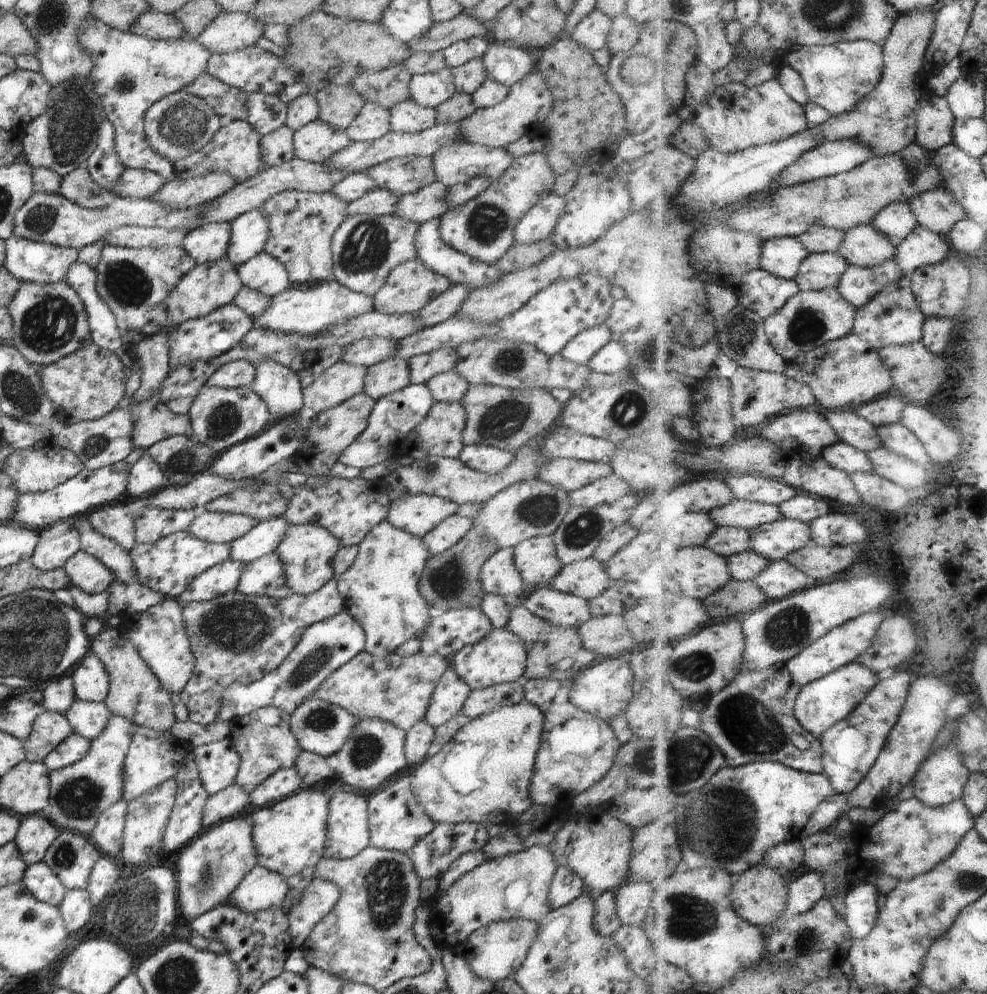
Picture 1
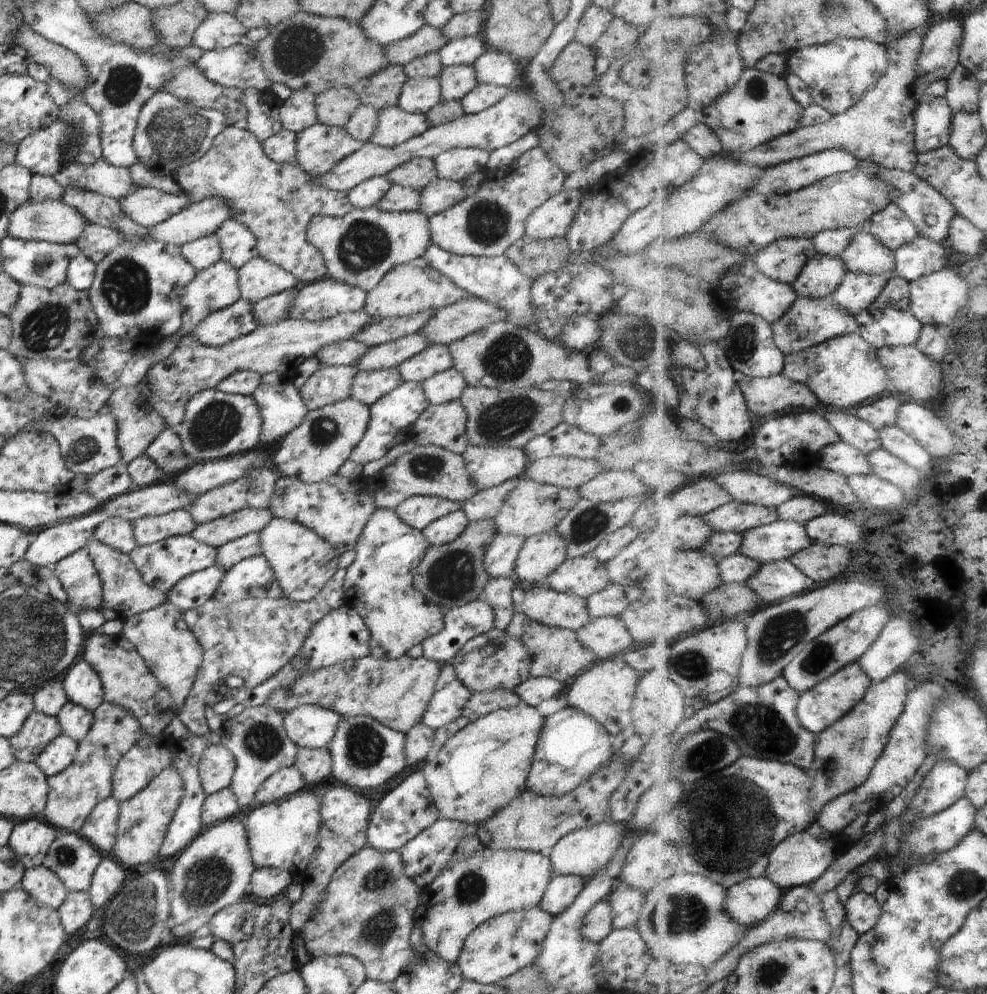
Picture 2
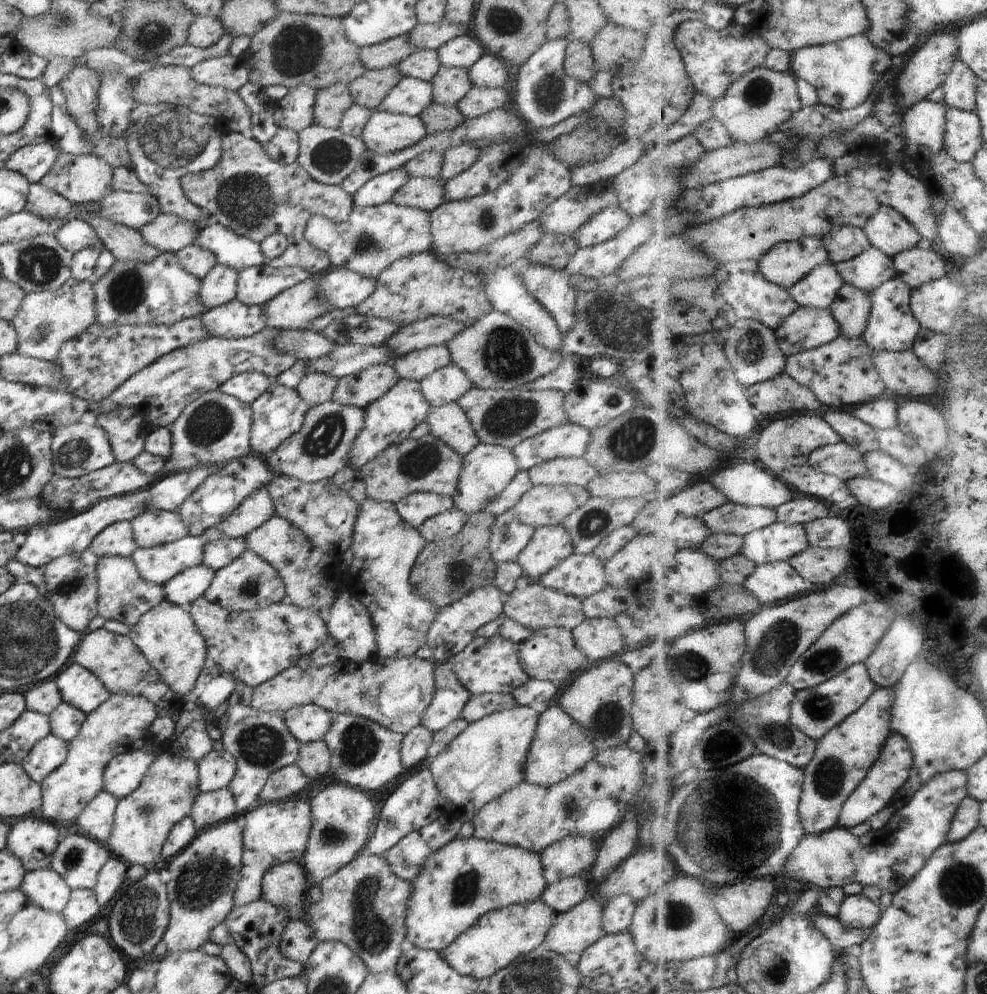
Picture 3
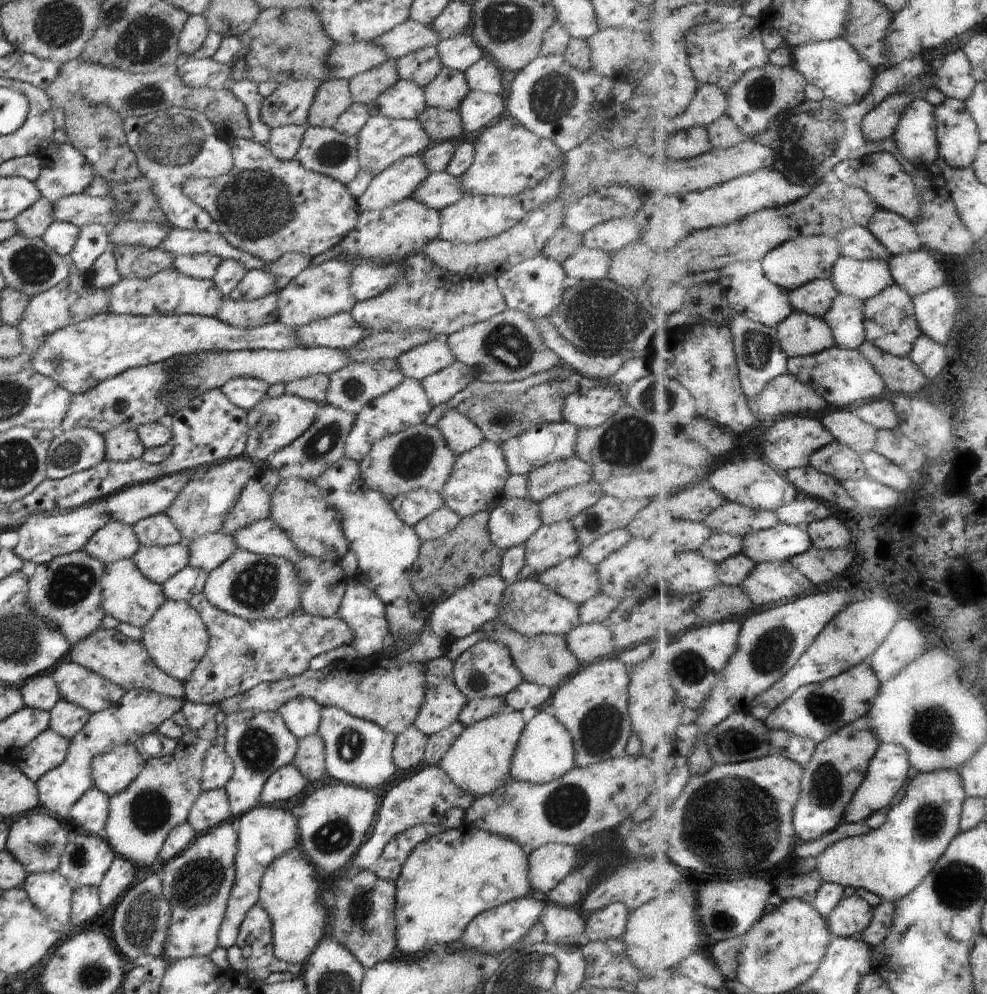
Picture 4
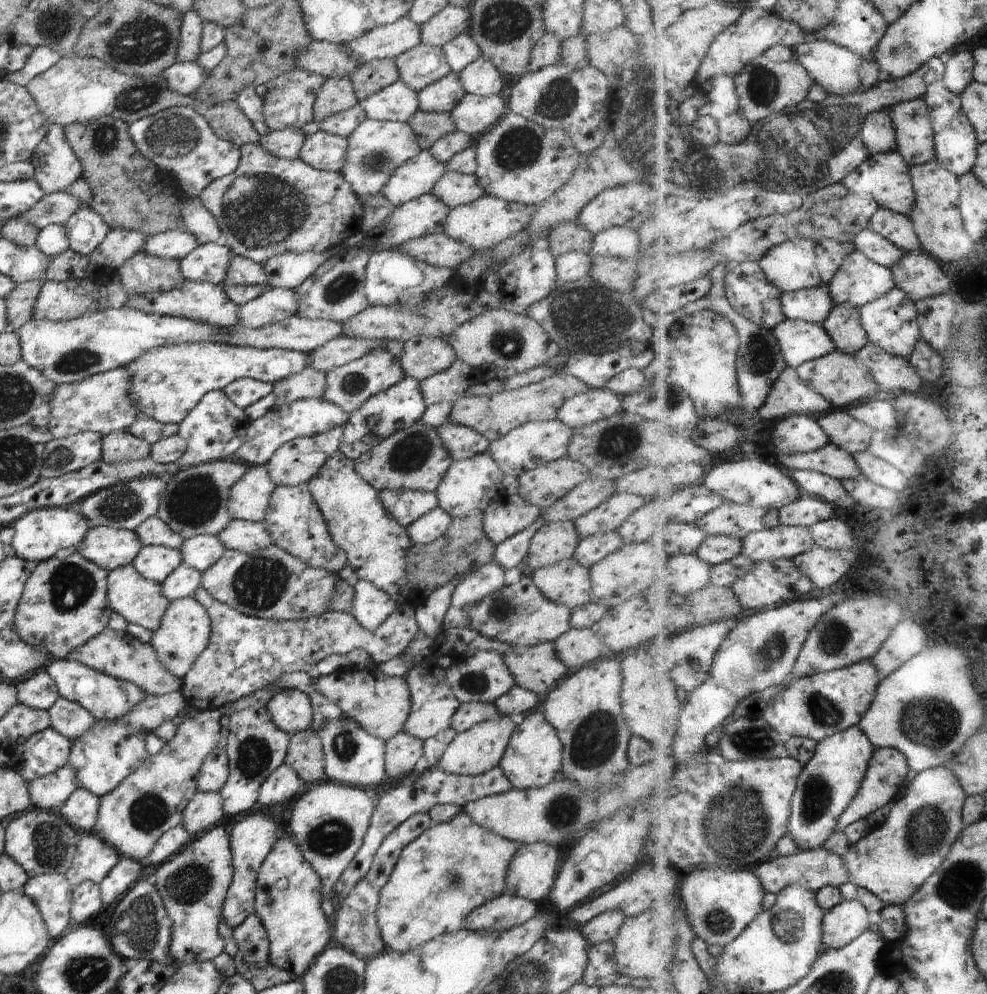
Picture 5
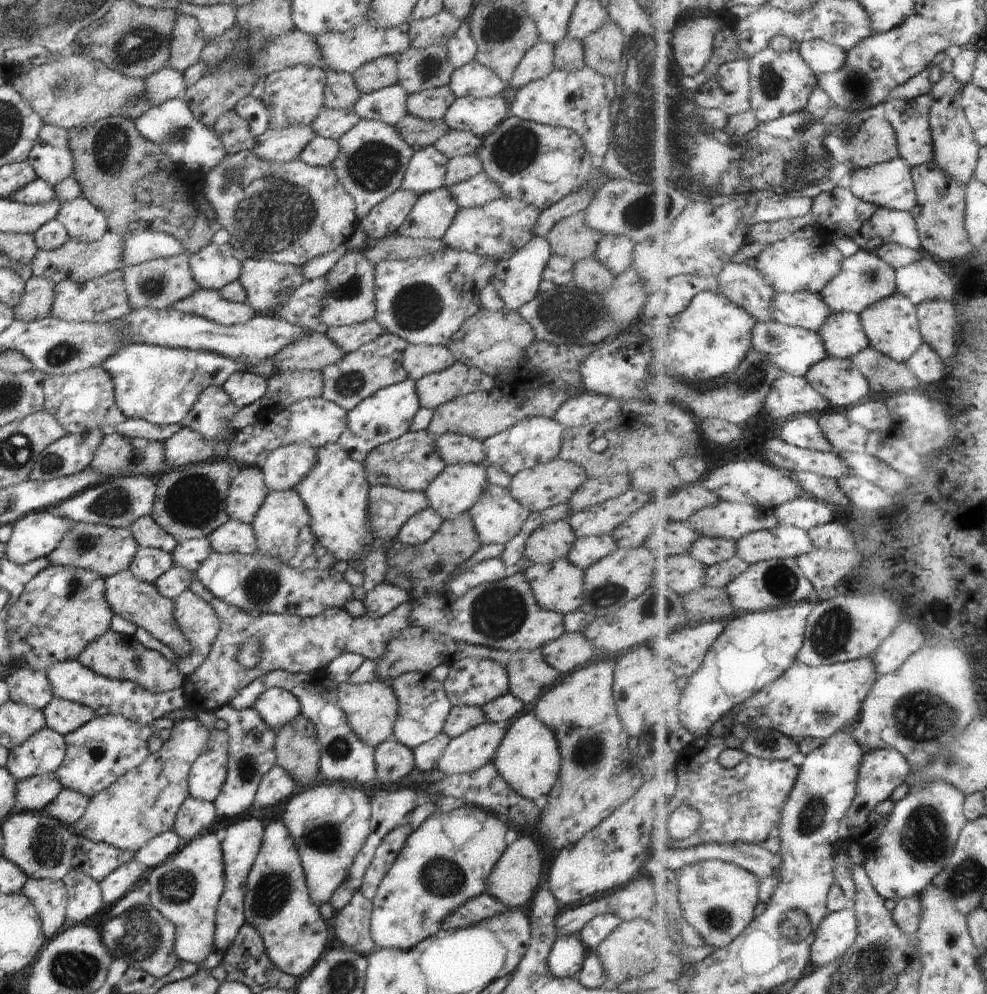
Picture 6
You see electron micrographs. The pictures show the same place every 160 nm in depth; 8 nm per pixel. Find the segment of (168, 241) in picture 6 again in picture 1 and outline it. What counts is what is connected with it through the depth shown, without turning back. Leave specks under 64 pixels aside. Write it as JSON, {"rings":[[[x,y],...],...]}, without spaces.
{"rings":[[[258,208],[238,216],[230,223],[230,240],[226,258],[235,266],[264,251],[269,222]]]}

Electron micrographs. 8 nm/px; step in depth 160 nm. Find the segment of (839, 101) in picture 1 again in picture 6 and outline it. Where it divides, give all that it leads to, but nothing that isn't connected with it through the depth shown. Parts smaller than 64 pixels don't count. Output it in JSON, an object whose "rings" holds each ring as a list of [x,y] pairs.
{"rings":[[[826,40],[803,42],[798,48],[818,75],[836,72],[846,64],[846,52],[840,46],[830,44]]]}

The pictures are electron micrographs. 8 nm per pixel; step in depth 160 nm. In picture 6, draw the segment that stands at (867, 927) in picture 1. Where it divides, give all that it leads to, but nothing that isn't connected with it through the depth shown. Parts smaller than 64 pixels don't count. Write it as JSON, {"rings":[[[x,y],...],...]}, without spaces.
{"rings":[[[853,905],[840,912],[830,913],[813,944],[812,969],[838,960],[857,943],[858,935],[859,920]]]}

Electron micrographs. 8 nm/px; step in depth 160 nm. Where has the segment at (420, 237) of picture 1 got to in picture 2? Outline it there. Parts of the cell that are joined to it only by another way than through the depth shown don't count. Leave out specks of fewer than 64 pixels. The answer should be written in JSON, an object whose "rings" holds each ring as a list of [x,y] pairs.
{"rings":[[[431,243],[423,257],[432,268],[453,280],[454,284],[463,288],[467,293],[506,311],[508,319],[511,319],[519,327],[536,332],[537,318],[530,296],[533,280],[522,274],[520,269],[504,255],[492,258],[455,255]]]}

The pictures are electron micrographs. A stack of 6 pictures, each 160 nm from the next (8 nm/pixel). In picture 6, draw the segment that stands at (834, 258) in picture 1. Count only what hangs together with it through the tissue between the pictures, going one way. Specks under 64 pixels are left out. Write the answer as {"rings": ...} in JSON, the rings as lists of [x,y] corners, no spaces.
{"rings":[[[812,291],[778,293],[773,298],[773,311],[773,318],[778,322],[819,333],[834,313],[822,294]]]}

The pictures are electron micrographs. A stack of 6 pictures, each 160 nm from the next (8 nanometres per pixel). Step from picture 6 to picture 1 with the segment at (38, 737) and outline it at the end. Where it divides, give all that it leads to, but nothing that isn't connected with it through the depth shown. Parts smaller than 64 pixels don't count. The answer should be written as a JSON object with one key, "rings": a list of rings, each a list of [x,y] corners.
{"rings":[[[78,733],[67,736],[50,754],[46,755],[43,763],[50,771],[55,771],[74,764],[86,756],[90,741]]]}

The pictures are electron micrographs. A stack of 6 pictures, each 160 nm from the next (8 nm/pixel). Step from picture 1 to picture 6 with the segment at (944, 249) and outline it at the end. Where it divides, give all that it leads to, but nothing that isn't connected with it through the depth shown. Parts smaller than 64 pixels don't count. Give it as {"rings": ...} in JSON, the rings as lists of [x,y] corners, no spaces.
{"rings":[[[932,258],[920,260],[908,268],[898,270],[899,290],[902,290],[914,304],[926,300],[954,300],[956,284],[946,270]]]}

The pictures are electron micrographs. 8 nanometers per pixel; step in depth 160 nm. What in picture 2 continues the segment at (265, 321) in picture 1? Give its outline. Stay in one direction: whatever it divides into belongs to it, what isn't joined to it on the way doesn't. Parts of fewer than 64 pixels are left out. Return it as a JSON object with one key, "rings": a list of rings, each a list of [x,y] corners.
{"rings":[[[326,276],[299,286],[289,312],[290,319],[319,321],[364,308],[367,292]]]}

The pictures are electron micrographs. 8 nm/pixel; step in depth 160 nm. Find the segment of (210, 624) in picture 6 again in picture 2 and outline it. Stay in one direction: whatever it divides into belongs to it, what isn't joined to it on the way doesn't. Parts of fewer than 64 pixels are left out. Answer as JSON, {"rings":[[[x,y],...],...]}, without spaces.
{"rings":[[[167,600],[156,608],[141,612],[123,621],[121,635],[137,648],[150,672],[171,694],[176,706],[182,706],[203,661],[201,644],[187,627],[183,613]]]}

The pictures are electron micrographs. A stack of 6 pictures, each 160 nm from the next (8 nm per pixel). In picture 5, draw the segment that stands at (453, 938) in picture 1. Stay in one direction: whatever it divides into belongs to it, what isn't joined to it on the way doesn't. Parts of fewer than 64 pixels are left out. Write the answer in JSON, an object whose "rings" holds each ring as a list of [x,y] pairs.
{"rings":[[[460,812],[450,822],[434,824],[412,844],[408,844],[398,860],[387,884],[379,890],[378,926],[386,949],[406,953],[423,947],[436,937],[464,929],[464,918],[488,900],[506,893],[506,872],[516,854],[514,841],[507,840],[474,824],[468,814]]]}

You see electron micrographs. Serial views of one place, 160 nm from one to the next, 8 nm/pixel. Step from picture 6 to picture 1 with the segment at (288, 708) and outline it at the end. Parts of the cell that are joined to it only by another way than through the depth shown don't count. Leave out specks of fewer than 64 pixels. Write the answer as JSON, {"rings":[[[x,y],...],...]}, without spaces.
{"rings":[[[308,698],[302,704],[296,705],[290,715],[289,727],[301,746],[301,750],[310,751],[323,757],[336,754],[360,721],[352,713],[346,712],[344,708],[314,698]]]}

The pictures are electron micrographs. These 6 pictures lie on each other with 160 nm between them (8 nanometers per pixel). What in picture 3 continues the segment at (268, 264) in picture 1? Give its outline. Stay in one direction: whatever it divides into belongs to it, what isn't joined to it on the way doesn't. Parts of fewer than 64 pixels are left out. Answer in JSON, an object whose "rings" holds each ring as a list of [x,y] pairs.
{"rings":[[[268,264],[239,272],[235,298],[246,306],[262,305],[283,290],[305,281],[311,274],[300,267],[275,269]]]}

